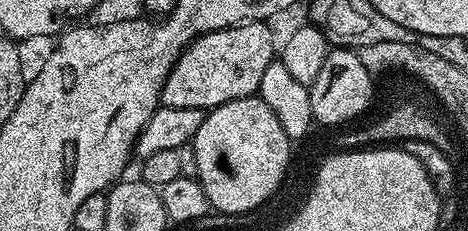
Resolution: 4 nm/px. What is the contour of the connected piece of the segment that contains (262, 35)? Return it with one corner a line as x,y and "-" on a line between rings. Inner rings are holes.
248,21
196,37
169,71
163,84
162,104
210,111
242,97
256,96
265,67
277,57
277,41
275,45
269,26
262,21

